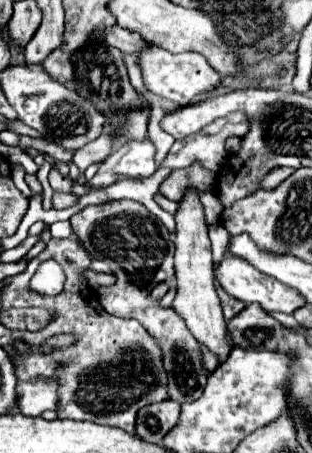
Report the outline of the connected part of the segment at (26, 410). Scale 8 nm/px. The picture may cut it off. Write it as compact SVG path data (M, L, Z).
M38 380L38 382L20 382L16 386L18 408L24 416L40 416L44 410L56 410L58 406L58 382Z

